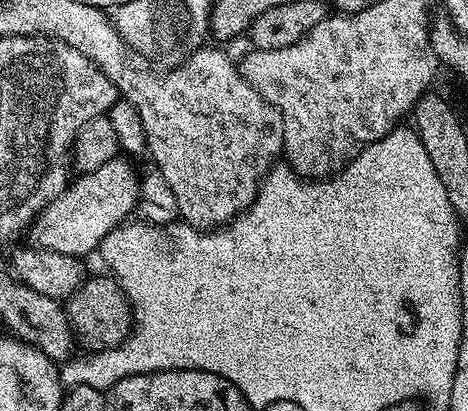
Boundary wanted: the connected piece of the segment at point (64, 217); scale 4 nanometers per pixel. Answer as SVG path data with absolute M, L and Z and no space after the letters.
M123 158L110 160L94 171L81 173L69 183L65 190L56 199L52 199L43 211L39 213L30 228L37 247L52 249L56 253L70 254L77 258L97 251L101 241L117 224L123 224L128 216L137 211L138 175Z

